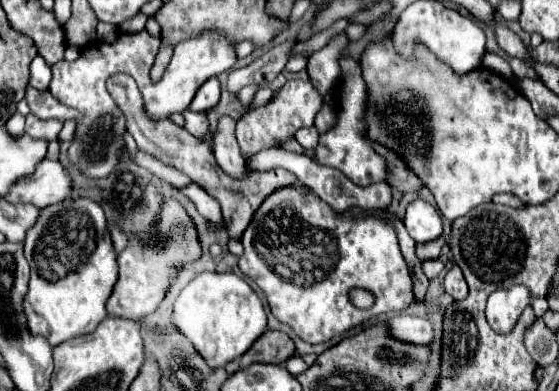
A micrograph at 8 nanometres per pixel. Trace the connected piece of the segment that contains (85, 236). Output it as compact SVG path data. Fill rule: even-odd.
M73 197L43 207L39 219L27 231L27 239L45 239L43 255L29 255L27 251L27 259L31 261L31 281L23 305L31 333L47 337L55 347L79 333L95 331L107 317L105 303L119 277L117 253L101 205L87 197Z

